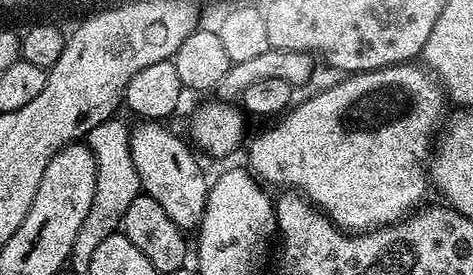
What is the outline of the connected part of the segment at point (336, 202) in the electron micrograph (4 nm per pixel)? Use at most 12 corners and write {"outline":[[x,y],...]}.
{"outline":[[416,62],[357,72],[247,145],[337,228],[425,203],[450,104]]}

